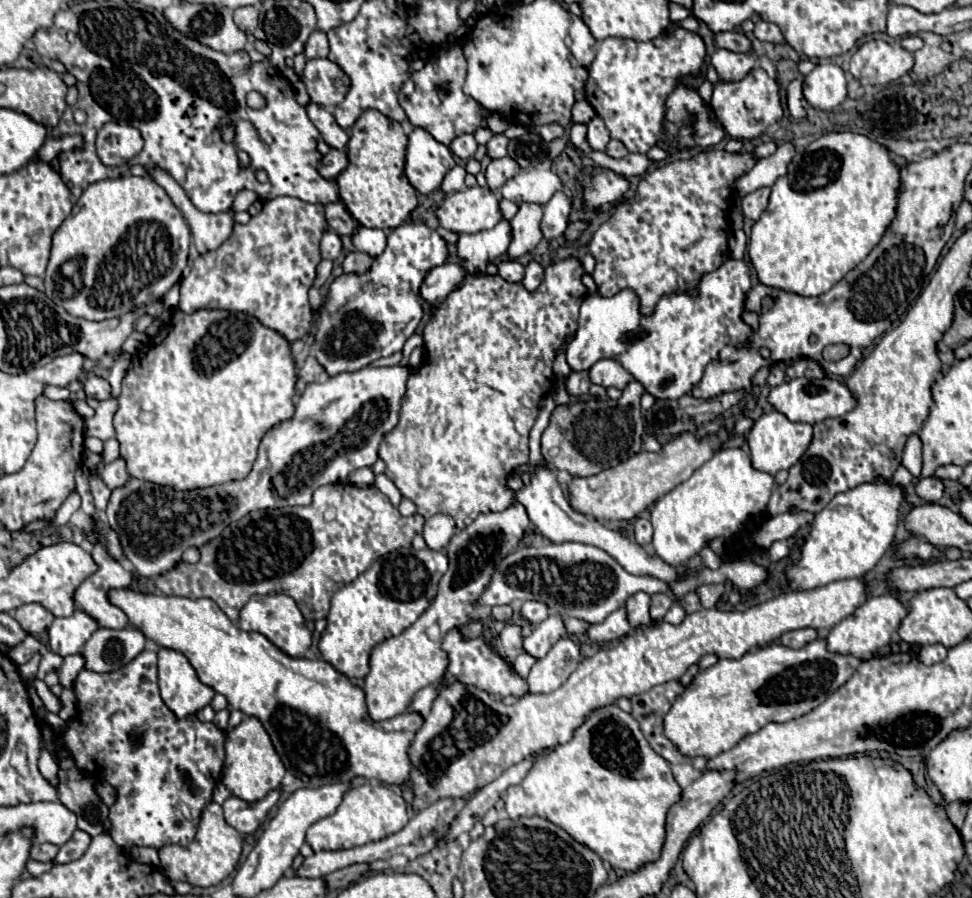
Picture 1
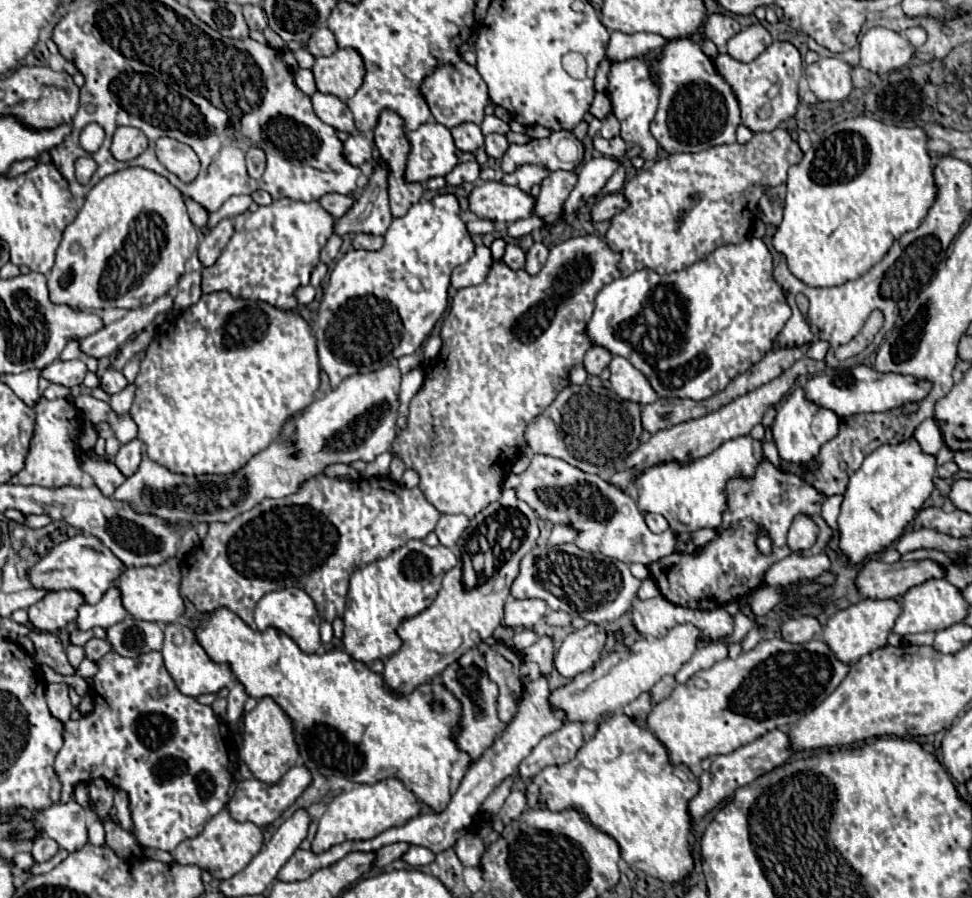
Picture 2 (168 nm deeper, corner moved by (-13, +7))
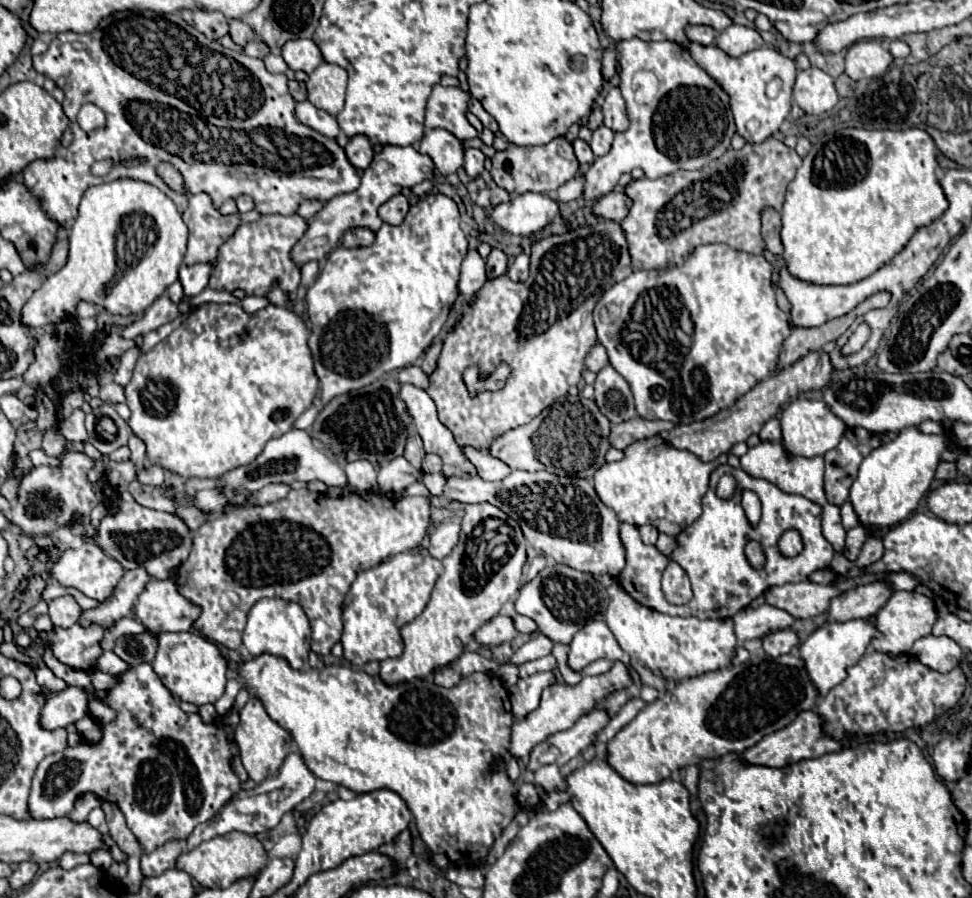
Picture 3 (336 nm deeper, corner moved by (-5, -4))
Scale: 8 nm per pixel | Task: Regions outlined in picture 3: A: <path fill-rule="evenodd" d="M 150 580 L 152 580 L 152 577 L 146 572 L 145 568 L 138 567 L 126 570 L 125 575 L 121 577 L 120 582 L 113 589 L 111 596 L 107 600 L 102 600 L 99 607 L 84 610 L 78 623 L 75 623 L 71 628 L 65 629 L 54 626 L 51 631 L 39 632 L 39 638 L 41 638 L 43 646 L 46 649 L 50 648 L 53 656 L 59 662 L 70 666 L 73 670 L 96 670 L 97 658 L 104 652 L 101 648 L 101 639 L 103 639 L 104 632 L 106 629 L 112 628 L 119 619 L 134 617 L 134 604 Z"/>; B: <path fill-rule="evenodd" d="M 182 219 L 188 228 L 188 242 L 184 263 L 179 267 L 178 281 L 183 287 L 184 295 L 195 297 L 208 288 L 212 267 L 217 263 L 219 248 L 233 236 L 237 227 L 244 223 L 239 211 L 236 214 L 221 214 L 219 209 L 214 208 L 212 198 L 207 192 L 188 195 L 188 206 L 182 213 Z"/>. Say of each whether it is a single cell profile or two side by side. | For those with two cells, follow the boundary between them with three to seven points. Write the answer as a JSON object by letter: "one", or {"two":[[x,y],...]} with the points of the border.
{"A":{"two":[[78,623],[82,626],[87,626],[91,622],[96,622],[105,629]]},"B":{"two":[[184,263],[202,262],[209,263],[212,266]]}}

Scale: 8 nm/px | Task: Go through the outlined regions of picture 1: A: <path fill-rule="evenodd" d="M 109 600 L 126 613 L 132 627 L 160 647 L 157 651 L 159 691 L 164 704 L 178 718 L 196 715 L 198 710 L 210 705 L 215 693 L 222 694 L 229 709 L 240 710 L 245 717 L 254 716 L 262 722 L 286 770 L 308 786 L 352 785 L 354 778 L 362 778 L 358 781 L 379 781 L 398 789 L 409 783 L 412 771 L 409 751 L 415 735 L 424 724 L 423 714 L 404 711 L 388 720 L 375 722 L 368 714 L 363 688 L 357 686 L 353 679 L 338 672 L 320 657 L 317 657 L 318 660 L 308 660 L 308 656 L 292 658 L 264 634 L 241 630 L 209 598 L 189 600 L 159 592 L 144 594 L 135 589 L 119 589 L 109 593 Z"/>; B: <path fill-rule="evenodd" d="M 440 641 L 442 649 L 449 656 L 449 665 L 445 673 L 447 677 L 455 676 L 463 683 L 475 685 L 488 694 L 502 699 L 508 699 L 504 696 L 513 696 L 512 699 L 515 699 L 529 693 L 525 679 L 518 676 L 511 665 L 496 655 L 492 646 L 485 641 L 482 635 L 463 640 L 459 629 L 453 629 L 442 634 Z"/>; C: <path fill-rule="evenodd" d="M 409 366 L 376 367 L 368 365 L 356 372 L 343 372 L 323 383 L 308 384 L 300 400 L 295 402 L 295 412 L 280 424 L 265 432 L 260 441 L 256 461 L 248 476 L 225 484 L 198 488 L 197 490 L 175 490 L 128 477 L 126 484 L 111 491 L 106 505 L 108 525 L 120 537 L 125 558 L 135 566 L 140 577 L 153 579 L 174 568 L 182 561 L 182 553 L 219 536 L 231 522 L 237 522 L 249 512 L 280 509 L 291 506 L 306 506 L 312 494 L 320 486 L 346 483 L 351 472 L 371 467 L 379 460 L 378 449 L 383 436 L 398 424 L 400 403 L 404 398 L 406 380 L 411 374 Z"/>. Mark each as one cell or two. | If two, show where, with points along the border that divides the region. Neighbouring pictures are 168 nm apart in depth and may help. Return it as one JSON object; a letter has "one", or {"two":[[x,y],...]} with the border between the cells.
{"A":{"two":[[160,647],[171,647],[179,651],[187,659],[197,677],[215,692]]},"B":"one","C":"one"}

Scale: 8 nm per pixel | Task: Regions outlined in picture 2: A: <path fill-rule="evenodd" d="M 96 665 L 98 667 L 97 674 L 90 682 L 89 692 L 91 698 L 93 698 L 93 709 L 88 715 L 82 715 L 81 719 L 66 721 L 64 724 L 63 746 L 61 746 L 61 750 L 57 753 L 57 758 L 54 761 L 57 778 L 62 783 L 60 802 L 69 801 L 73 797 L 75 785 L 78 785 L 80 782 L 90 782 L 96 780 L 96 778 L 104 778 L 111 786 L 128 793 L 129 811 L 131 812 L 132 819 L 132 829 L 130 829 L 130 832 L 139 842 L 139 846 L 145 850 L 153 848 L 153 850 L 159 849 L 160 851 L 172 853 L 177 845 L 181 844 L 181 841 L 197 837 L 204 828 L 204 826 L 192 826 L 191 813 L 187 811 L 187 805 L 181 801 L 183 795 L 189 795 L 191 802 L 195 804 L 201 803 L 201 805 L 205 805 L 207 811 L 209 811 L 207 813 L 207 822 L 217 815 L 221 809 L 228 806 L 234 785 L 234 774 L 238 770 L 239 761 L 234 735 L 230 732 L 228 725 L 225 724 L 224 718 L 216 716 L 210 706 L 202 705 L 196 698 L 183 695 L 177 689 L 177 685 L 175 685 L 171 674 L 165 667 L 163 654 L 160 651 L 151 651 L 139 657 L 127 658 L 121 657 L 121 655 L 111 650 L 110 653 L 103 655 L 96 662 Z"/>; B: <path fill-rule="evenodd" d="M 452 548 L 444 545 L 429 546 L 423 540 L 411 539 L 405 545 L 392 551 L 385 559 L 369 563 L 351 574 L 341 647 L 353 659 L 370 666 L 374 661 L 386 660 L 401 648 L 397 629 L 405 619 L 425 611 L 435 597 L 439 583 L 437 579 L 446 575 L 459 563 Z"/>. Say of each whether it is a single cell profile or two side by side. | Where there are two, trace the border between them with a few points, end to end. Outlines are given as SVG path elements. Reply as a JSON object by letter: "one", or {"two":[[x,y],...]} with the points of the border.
{"A":"one","B":"one"}

